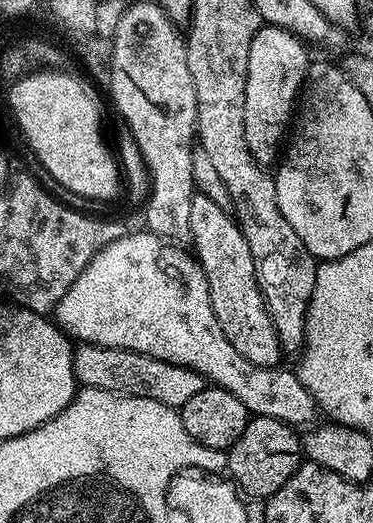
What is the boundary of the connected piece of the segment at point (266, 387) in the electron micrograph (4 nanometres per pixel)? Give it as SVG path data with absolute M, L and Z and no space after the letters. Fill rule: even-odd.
M147 229L136 231L133 235L121 234L120 238L107 243L84 266L82 273L78 273L70 289L66 289L66 293L58 301L54 319L60 330L80 343L130 349L134 353L158 357L158 361L170 361L174 365L194 369L209 384L234 393L234 397L238 397L238 401L242 401L242 405L246 405L252 415L274 417L296 429L315 424L316 415L318 416L316 402L306 385L302 385L295 370L287 371L287 366L284 365L254 365L246 361L246 357L242 357L242 353L238 353L238 349L234 349L230 341L226 341L226 333L222 333L222 325L218 325L218 317L214 317L214 305L210 305L206 273L200 268L195 254L188 252L187 255L180 247L183 246L161 239Z

